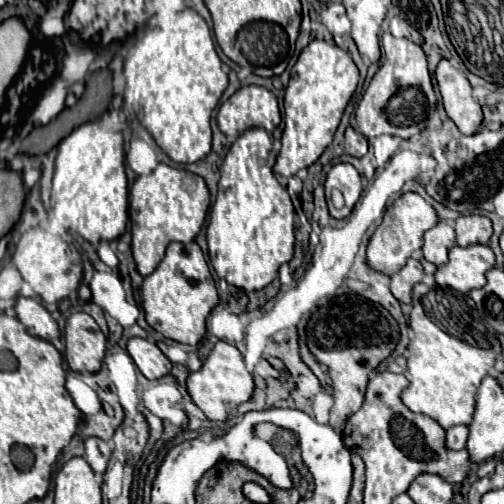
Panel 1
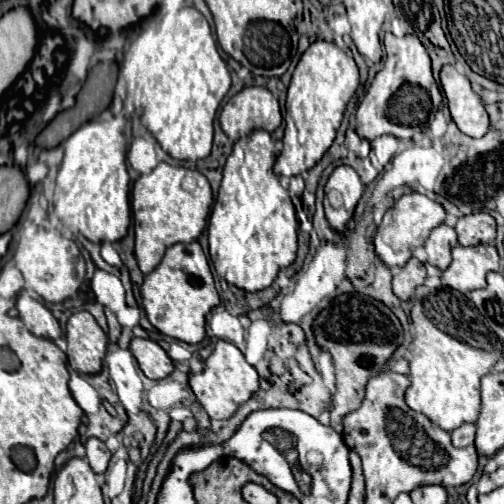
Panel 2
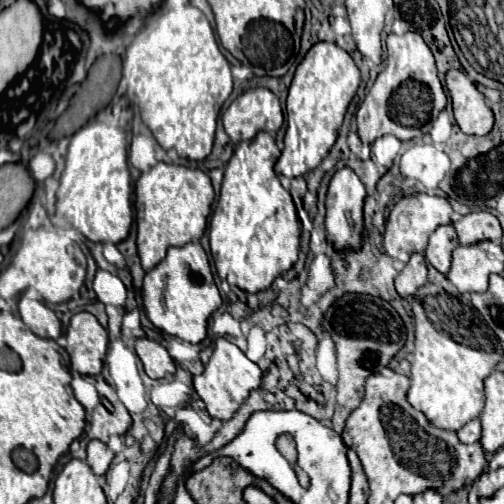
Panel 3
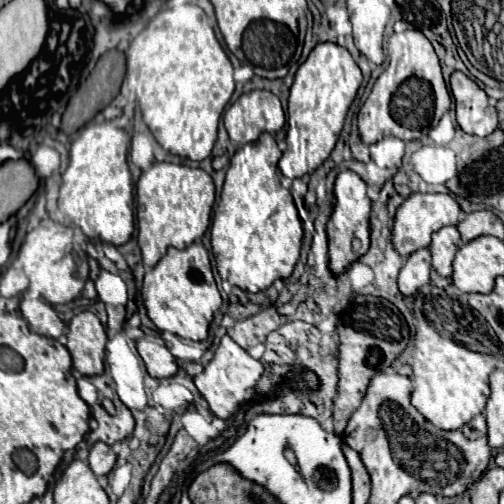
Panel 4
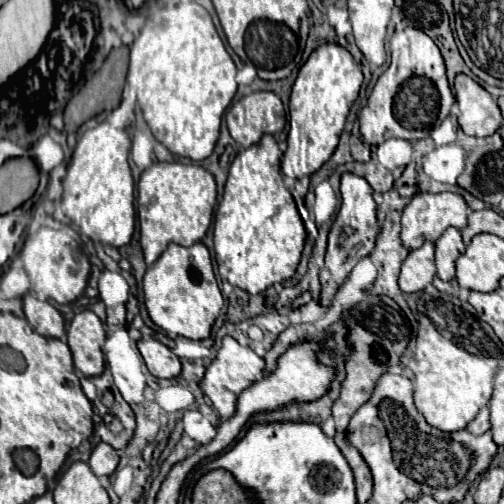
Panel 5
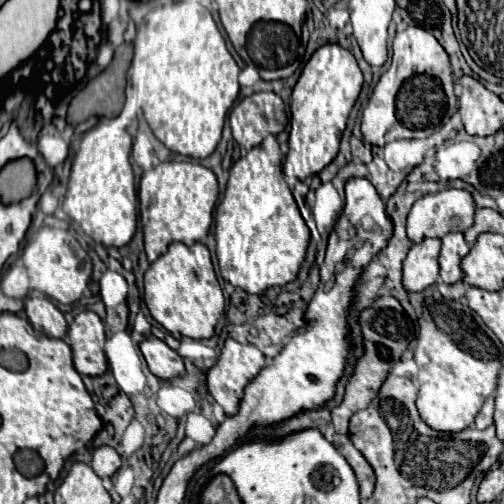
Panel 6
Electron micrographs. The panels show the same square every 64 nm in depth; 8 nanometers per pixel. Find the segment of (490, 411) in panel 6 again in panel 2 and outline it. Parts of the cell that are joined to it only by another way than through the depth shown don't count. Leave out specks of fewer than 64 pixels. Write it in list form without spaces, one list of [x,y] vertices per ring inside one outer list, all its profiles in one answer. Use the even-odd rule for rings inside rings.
[[[462,424],[452,432],[452,442],[458,448],[474,444],[474,438],[476,438],[476,424]]]

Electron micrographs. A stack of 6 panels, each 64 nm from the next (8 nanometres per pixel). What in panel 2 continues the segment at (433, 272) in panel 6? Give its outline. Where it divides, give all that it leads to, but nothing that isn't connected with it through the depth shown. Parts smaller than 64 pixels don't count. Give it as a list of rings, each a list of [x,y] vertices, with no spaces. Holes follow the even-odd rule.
[[[410,258],[406,262],[406,266],[400,268],[400,272],[394,274],[392,280],[392,290],[400,300],[410,300],[410,296],[414,294],[416,286],[424,284],[426,280],[426,268],[418,258]]]

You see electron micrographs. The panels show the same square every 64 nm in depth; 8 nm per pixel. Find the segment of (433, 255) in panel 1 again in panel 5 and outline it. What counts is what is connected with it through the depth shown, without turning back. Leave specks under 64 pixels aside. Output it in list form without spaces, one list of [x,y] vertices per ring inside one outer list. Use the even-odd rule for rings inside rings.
[[[448,228],[438,240],[436,240],[436,268],[438,278],[444,282],[450,282],[456,278],[456,258],[466,250],[460,230]]]

